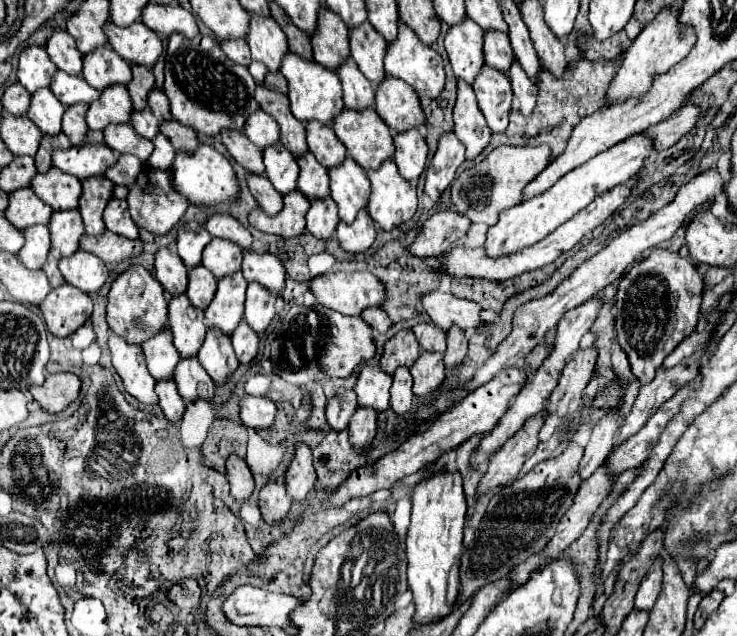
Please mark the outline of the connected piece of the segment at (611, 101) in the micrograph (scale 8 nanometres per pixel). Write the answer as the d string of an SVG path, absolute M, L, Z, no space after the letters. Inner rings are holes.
M673 7L673 11L659 11L661 15L655 17L641 33L639 37L625 49L623 53L623 63L615 77L609 83L607 97L605 97L605 107L623 103L631 97L641 97L649 91L655 75L661 75L663 71L669 71L675 63L679 63L689 49L695 43L695 31L691 27L681 27L679 23L679 7Z

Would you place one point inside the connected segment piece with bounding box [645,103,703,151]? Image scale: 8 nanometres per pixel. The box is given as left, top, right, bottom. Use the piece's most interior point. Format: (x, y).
(679, 123)

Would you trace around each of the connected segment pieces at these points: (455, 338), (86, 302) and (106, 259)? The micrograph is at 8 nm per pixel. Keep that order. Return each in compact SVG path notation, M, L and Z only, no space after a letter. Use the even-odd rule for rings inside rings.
M451 327L447 333L447 351L443 355L445 367L455 369L463 363L467 355L467 335L459 327Z
M65 283L47 295L39 309L55 337L69 337L85 325L93 311L93 303L87 293Z
M105 231L103 235L97 235L97 237L83 235L81 237L81 249L97 255L103 263L107 263L107 267L113 269L121 261L139 257L143 253L143 241L141 239L133 241L133 239L115 235L111 231Z

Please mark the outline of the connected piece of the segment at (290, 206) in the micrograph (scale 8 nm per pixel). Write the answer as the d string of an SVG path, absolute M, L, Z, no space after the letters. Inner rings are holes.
M293 191L293 193L285 195L283 201L285 201L285 207L277 217L267 217L261 209L251 211L249 225L263 233L271 233L271 235L277 235L283 239L303 235L305 215L307 215L307 207L311 205L311 201L301 191Z

